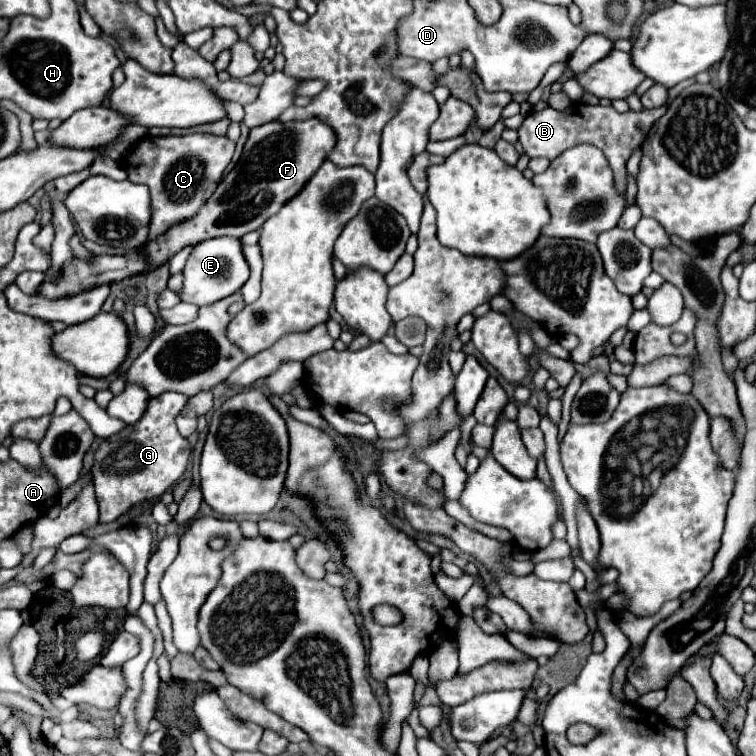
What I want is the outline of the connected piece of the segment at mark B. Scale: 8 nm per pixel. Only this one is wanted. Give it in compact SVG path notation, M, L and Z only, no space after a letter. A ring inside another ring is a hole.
M574 102L566 110L554 110L550 106L542 110L532 110L522 126L518 128L518 142L522 142L524 152L528 158L548 158L554 160L558 158L564 150L578 146L578 144L592 144L604 152L608 158L608 164L614 172L614 186L618 192L626 192L626 162L630 154L642 146L646 140L652 124L666 112L666 106L654 108L654 110L642 110L642 112L632 112L628 110L626 114L618 114L612 106L588 106L584 102Z

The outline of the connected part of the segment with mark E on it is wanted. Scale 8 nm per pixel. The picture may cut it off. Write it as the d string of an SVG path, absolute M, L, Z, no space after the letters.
M210 238L194 246L186 268L184 268L184 286L180 290L180 300L196 306L214 304L234 292L238 292L250 276L248 262L242 254L242 246L238 238Z

